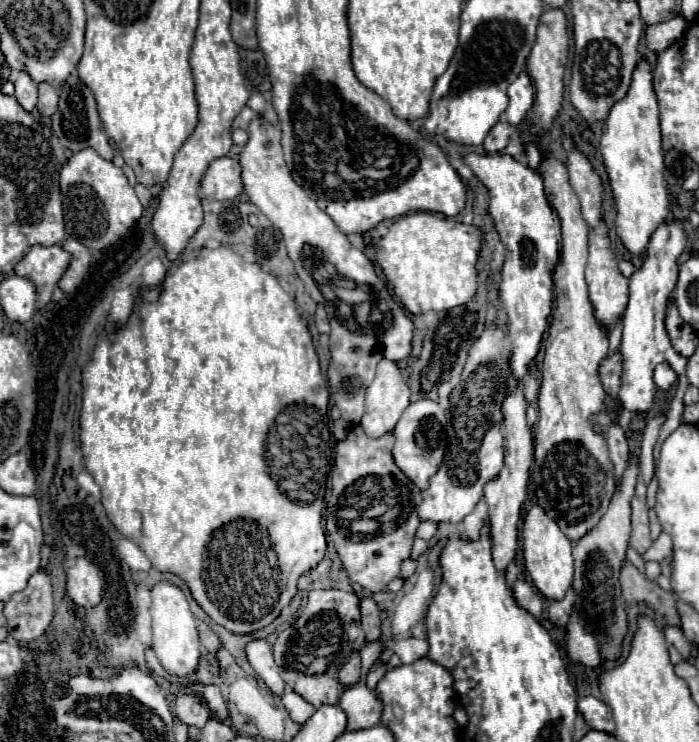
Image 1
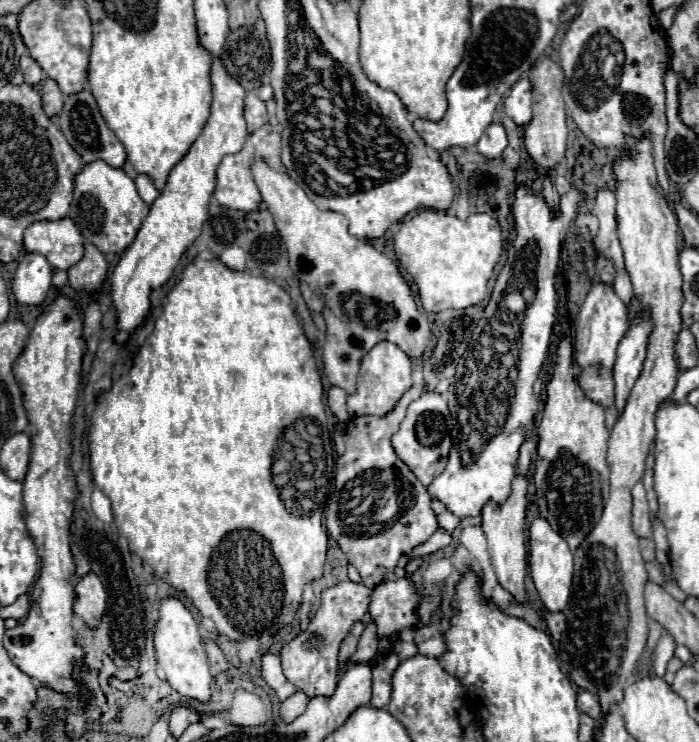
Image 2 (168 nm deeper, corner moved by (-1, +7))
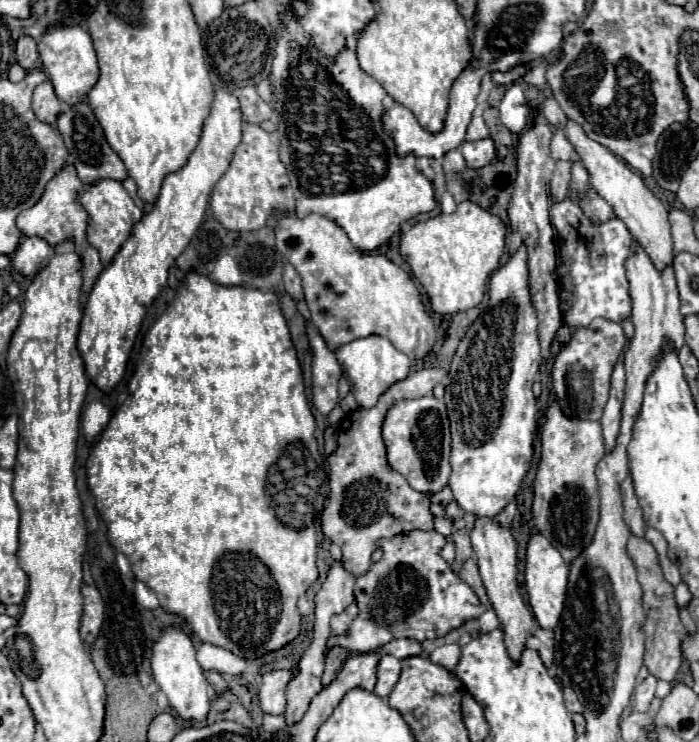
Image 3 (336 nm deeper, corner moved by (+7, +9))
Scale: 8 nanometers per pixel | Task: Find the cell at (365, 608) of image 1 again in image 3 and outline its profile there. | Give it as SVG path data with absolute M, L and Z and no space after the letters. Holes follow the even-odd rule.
M332 648L326 656L326 668L324 668L324 674L322 674L322 686L326 688L334 678L336 674L340 672L342 668L342 662L348 658L348 650L342 650L342 648Z

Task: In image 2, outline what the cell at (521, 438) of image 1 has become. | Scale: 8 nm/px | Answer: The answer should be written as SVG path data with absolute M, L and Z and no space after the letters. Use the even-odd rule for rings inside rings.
M516 474L512 480L512 492L504 504L488 500L482 508L482 530L488 538L488 552L492 560L492 568L498 576L498 582L512 592L516 600L526 600L524 594L524 576L526 576L526 488L528 480L522 474Z

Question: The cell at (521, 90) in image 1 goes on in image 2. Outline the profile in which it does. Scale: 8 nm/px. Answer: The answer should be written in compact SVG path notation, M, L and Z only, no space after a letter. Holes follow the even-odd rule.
M520 78L508 96L504 98L504 112L518 124L526 126L532 116L532 84L528 78Z

